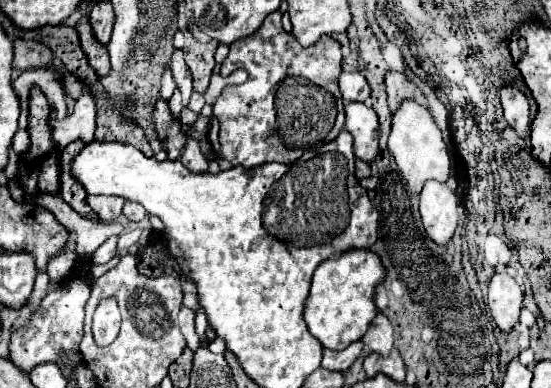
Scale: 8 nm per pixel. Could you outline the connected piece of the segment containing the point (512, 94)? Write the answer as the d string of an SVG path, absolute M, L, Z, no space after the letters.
M511 84L501 86L501 104L505 110L505 120L517 130L521 138L529 136L529 100L527 96Z

